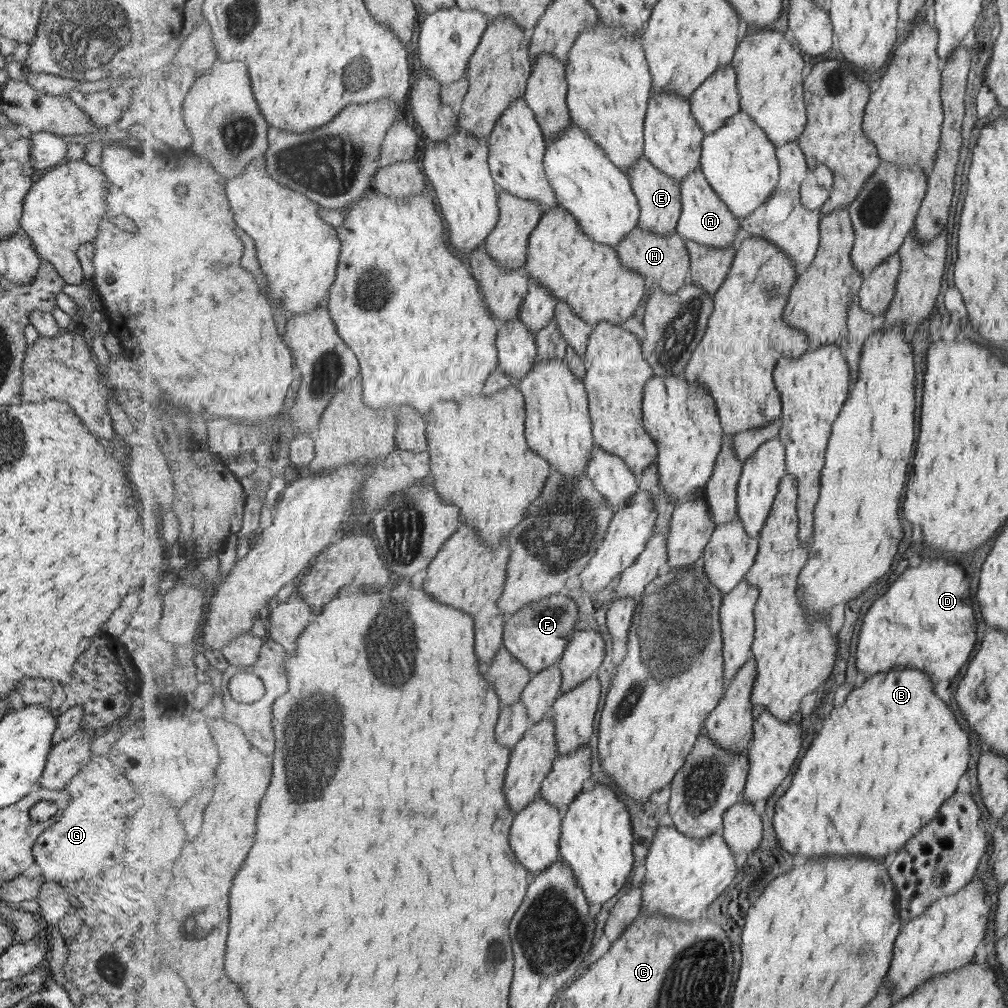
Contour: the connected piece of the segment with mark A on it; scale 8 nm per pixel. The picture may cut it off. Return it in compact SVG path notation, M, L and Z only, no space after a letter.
M702 167L687 175L681 182L682 187L682 215L678 222L678 233L687 241L694 240L715 248L733 247L739 243L745 233L741 220L731 212L727 203L709 184Z

